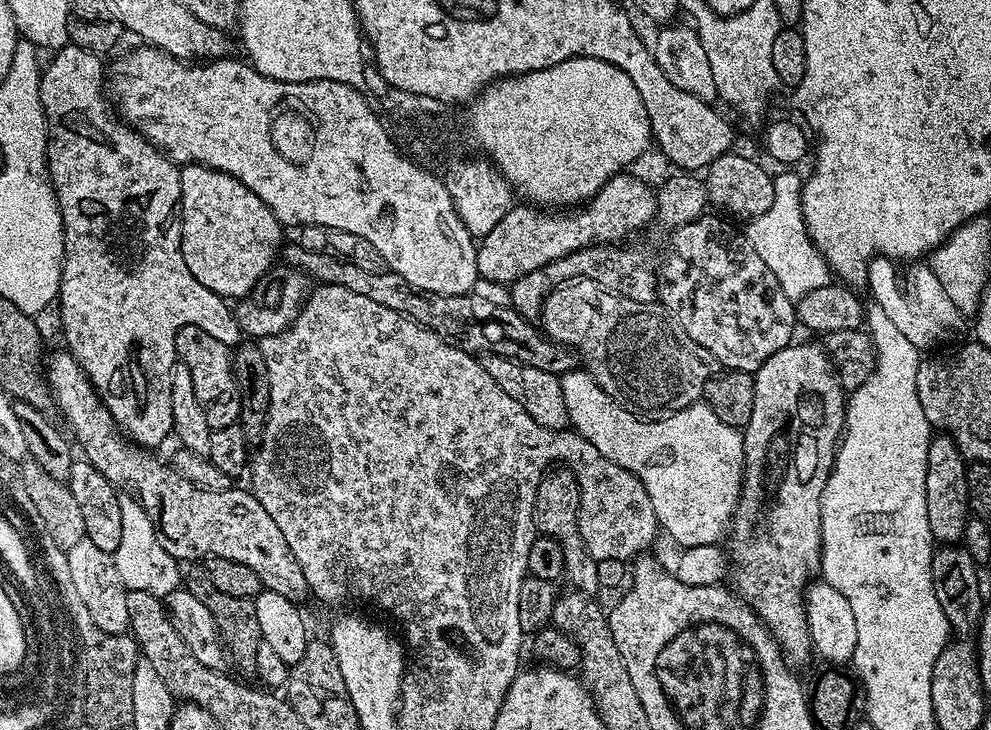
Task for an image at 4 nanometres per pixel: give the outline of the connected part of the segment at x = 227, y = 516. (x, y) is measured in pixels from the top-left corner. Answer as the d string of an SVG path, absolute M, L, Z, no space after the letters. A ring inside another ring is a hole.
M61 350L46 360L46 375L48 384L52 387L52 398L55 407L60 408L62 415L68 419L68 424L76 434L77 440L84 447L83 457L87 459L97 470L101 472L108 480L116 486L125 484L127 491L132 496L138 498L139 504L144 508L146 514L155 521L155 526L159 531L159 537L162 547L165 548L168 555L172 556L177 562L192 560L195 556L218 558L230 558L242 566L250 566L254 574L258 574L261 585L267 591L274 594L282 594L282 598L290 598L299 601L300 596L308 596L310 589L306 582L306 574L302 574L302 566L298 566L298 558L286 546L286 538L282 538L282 530L262 510L262 502L252 495L251 491L235 486L229 486L222 490L206 490L194 486L171 463L163 464L160 460L155 460L155 455L145 454L137 450L117 429L112 422L110 410L100 401L100 396L96 393L96 388L88 380L88 375L78 366L78 362L72 357L71 352Z

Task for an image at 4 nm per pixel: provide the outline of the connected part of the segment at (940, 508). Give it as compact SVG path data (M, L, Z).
M948 434L933 435L928 447L926 470L926 518L930 522L933 541L944 546L956 546L964 539L964 531L970 519L966 470L968 464L958 446Z

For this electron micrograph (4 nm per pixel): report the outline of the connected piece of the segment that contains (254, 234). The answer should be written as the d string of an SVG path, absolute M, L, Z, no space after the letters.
M186 164L180 168L180 249L182 258L206 286L206 290L214 290L214 294L225 298L244 296L260 279L263 281L269 275L268 267L278 260L278 253L282 248L280 231L282 225L278 217L238 178L229 172L219 172L207 168L205 164Z

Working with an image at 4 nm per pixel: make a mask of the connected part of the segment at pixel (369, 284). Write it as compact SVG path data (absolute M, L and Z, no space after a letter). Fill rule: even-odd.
M298 242L292 244L285 243L282 248L282 260L288 263L287 267L292 270L299 270L309 277L312 276L320 284L341 284L346 286L346 290L354 290L356 294L366 294L366 298L374 298L381 306L390 306L390 310L398 310L398 314L409 316L414 322L421 324L423 328L430 329L431 332L437 332L439 336L444 337L449 342L455 342L465 350L471 350L476 354L491 354L494 356L505 356L517 364L522 364L526 368L537 368L546 370L550 374L561 377L565 372L573 371L574 353L572 349L551 336L545 334L539 327L532 325L533 321L524 313L516 311L511 306L503 308L500 304L495 304L492 300L487 300L484 296L469 294L466 296L455 296L454 294L434 294L433 292L424 292L420 288L410 286L402 274L391 270L384 272L375 272L363 263L355 260L349 260L347 256L337 256L335 252L329 250L326 252L311 252L303 248Z

